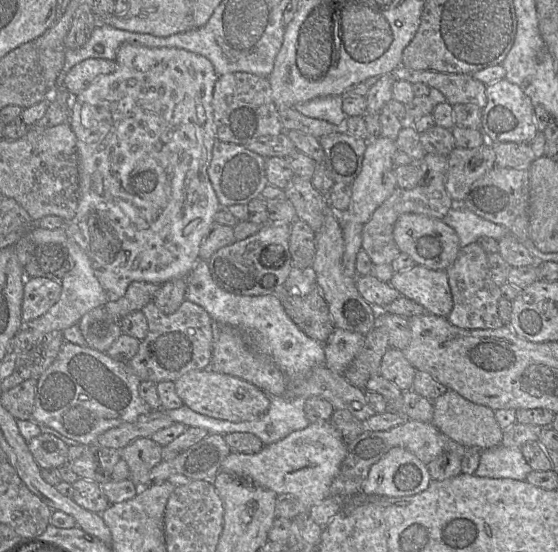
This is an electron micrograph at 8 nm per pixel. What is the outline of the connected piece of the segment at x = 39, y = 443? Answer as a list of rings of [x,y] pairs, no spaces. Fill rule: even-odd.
[[[51,434],[32,438],[28,448],[40,468],[59,468],[68,463],[68,445]]]

